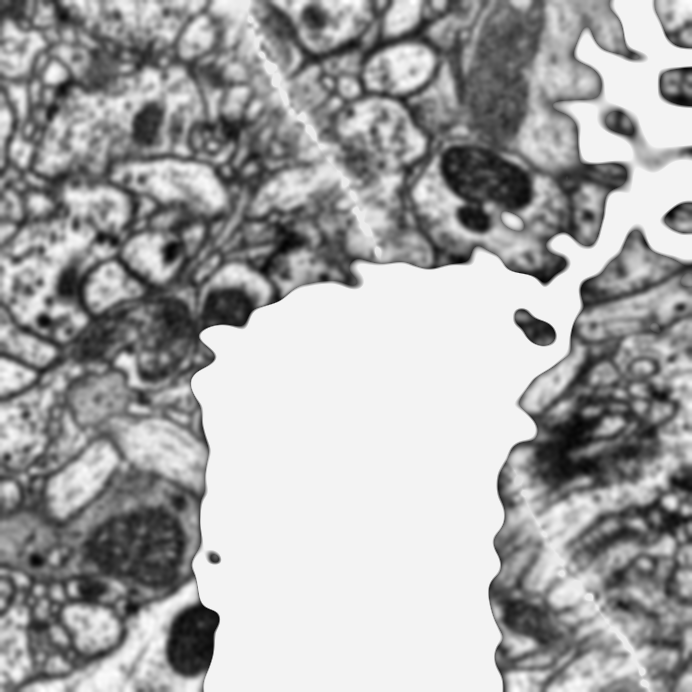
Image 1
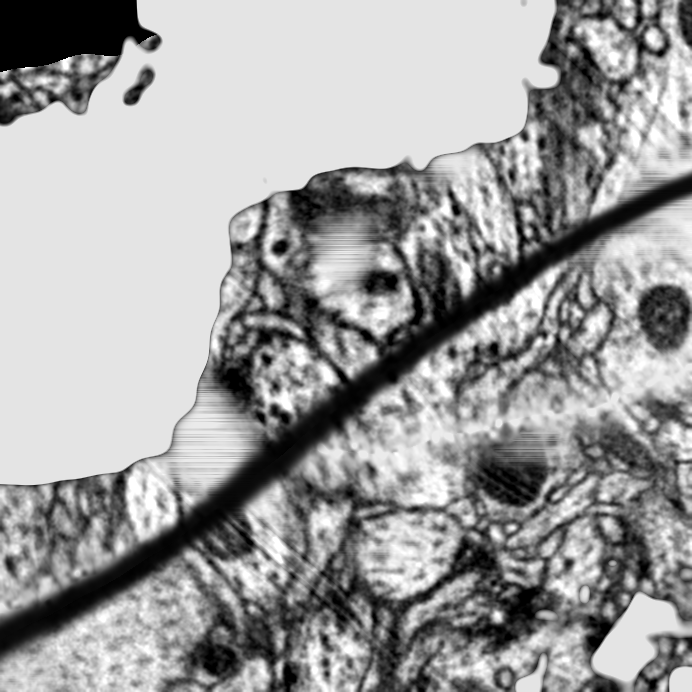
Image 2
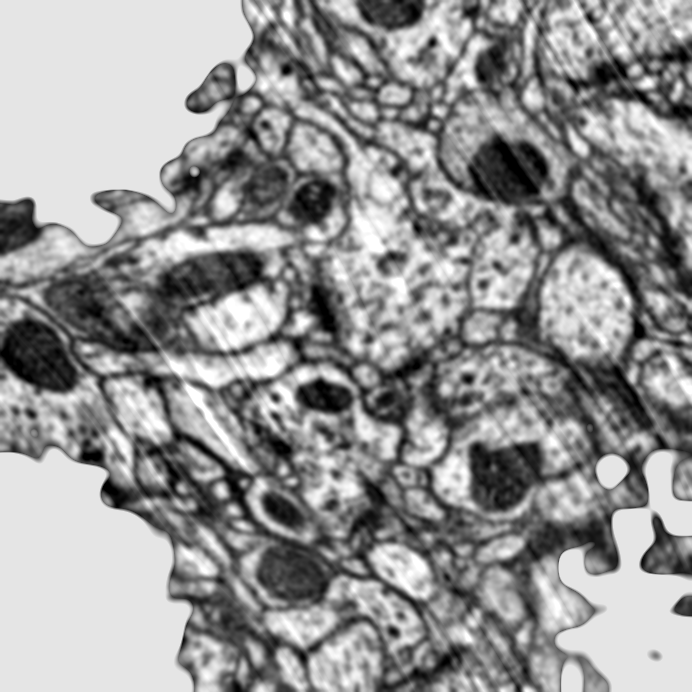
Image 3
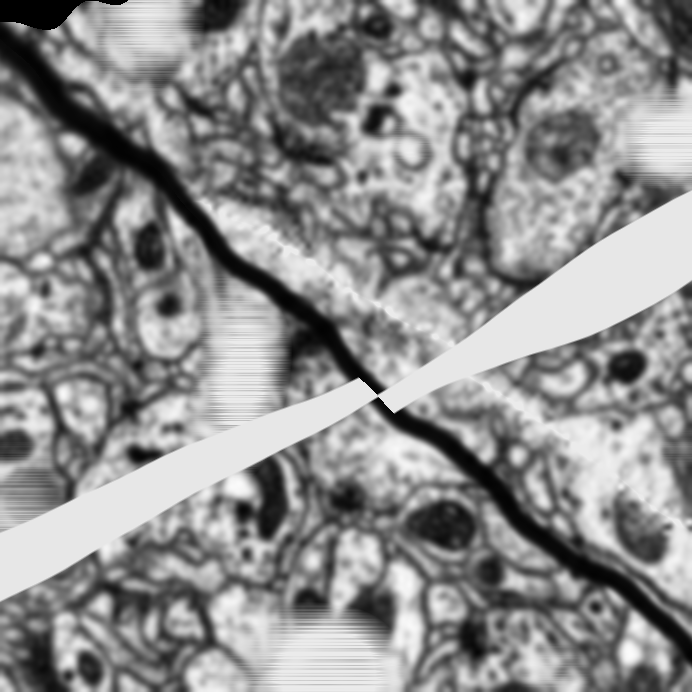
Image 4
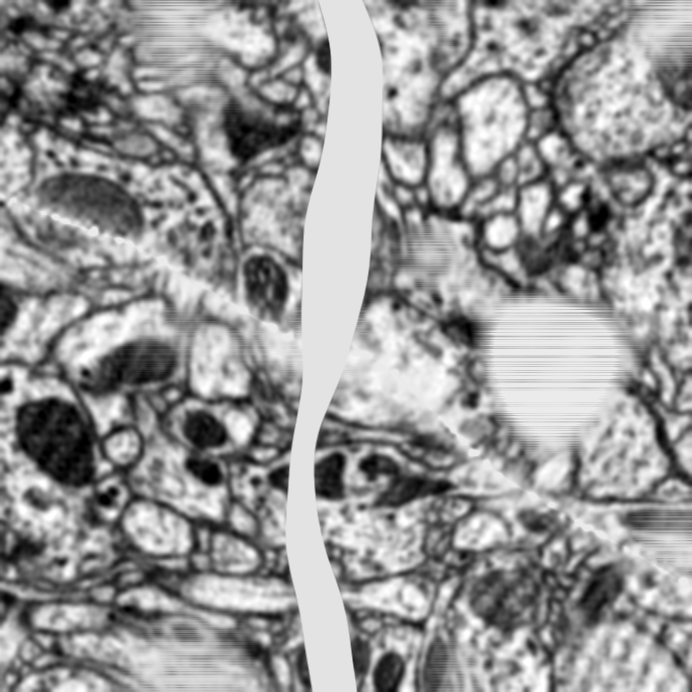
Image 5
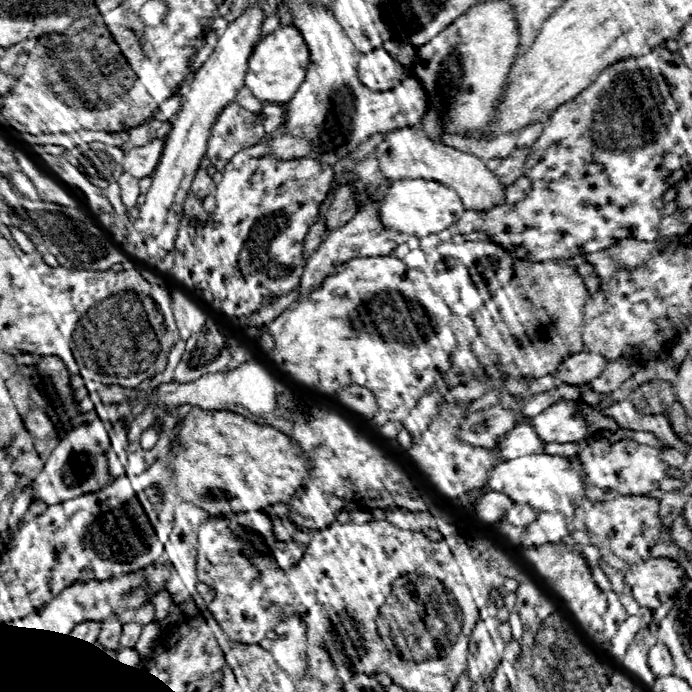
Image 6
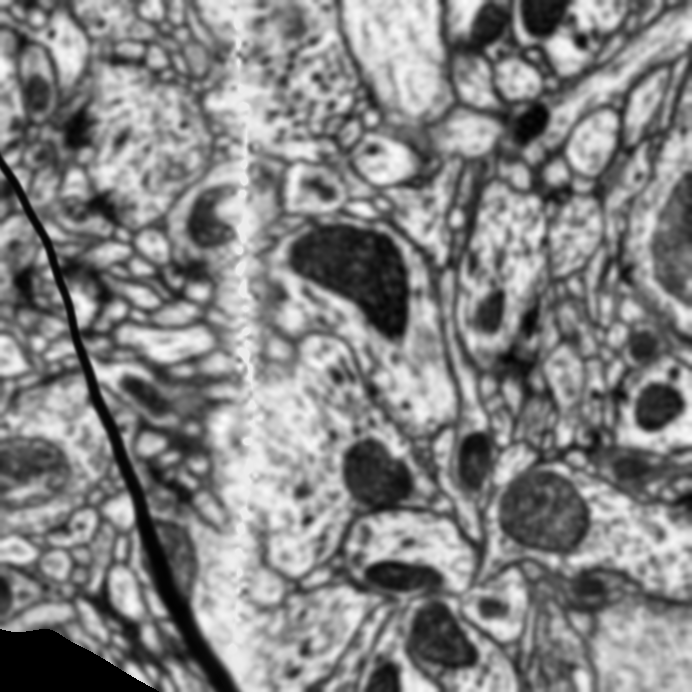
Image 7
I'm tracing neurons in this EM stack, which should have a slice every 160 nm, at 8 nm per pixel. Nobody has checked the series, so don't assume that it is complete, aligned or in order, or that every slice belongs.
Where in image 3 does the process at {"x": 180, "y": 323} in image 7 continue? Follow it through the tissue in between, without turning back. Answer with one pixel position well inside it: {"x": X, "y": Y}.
{"x": 481, "y": 61}

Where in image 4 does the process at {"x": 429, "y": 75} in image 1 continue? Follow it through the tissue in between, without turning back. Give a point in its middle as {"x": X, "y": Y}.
{"x": 83, "y": 405}

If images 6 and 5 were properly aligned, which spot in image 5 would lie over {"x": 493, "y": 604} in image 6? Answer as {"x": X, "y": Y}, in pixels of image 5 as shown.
{"x": 682, "y": 168}

